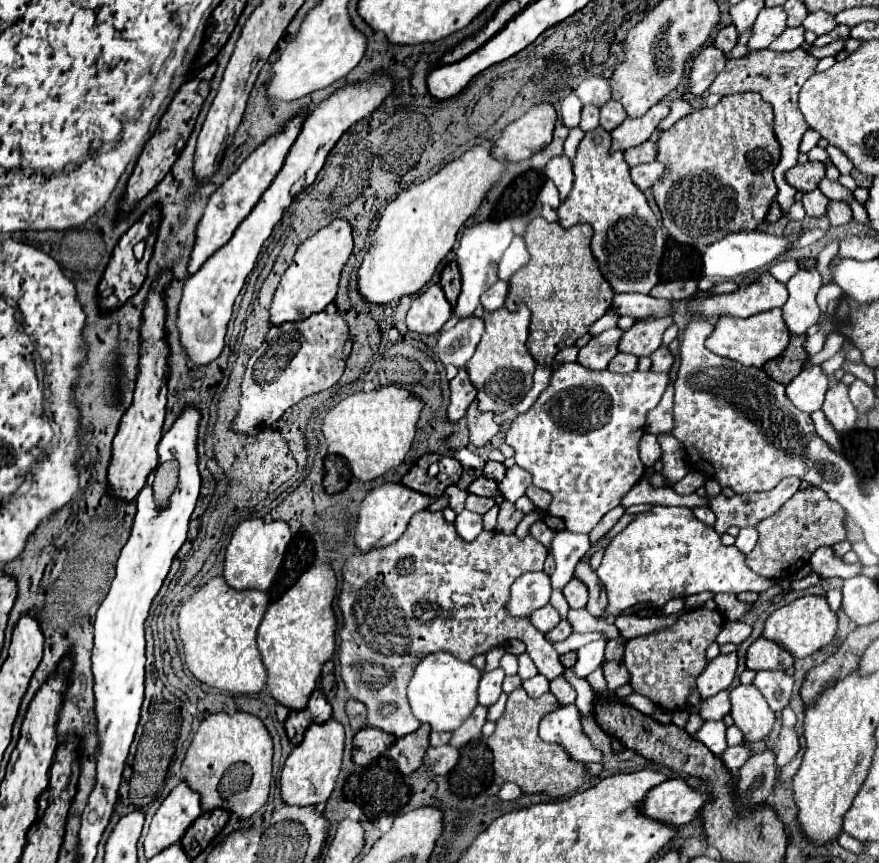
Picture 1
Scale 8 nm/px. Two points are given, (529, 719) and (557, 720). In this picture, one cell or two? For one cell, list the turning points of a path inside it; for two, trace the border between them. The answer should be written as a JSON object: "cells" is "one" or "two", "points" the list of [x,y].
{"cells":"two","points":[[560,705],[559,708],[547,714],[541,720],[538,727],[538,735],[545,742],[560,744],[568,751],[572,759],[577,759],[584,763]]}

